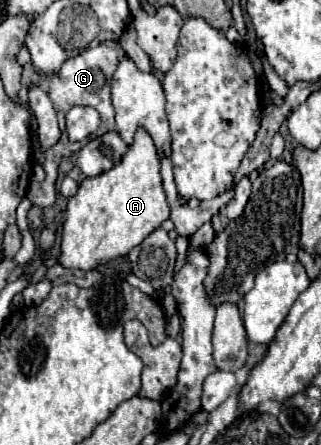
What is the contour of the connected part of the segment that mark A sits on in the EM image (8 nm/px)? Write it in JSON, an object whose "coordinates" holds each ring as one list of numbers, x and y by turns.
{"coordinates":[[140,127,134,135,134,141,128,145,122,159,106,173,96,177,86,177,78,193,68,201,66,219,62,227,62,255,60,265,68,269,94,269,98,263,106,263,110,259,128,255,132,247,142,243,154,229,158,229,166,219,170,219,170,205,166,201,166,193,160,177,160,157,152,137]]}

